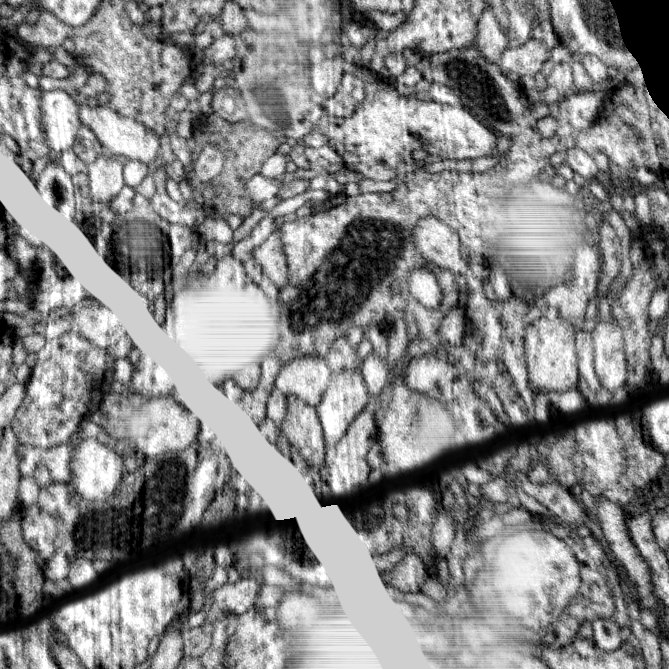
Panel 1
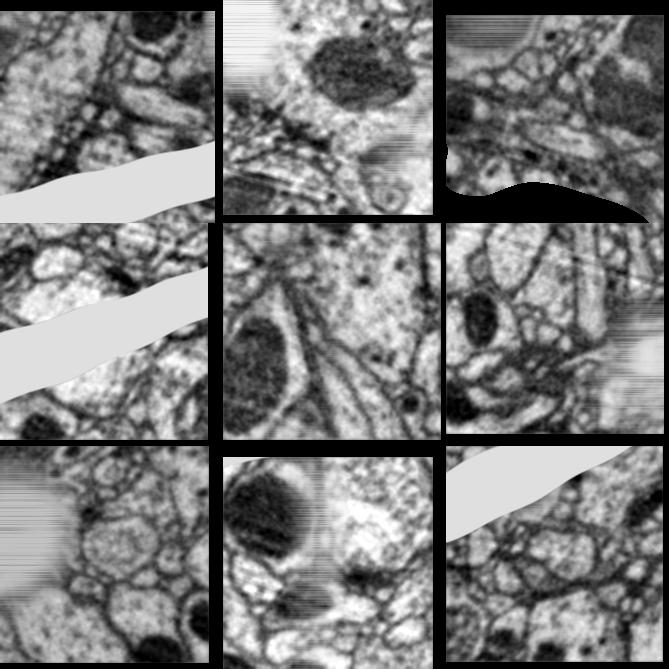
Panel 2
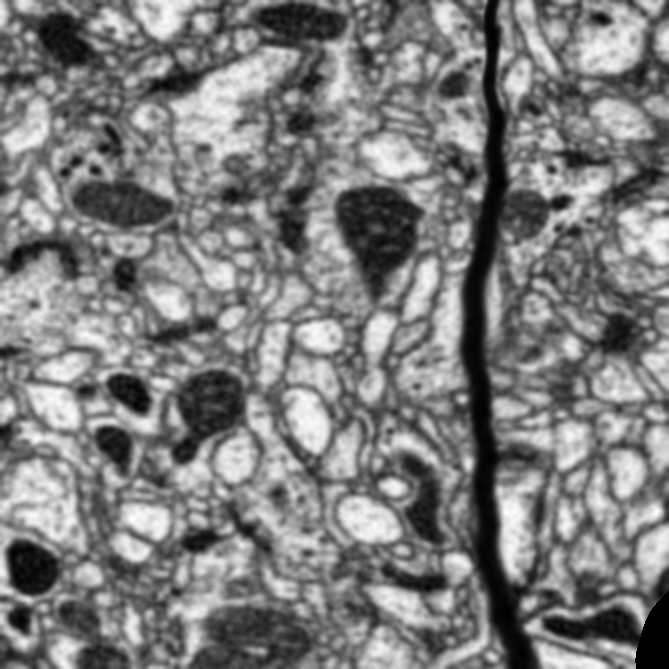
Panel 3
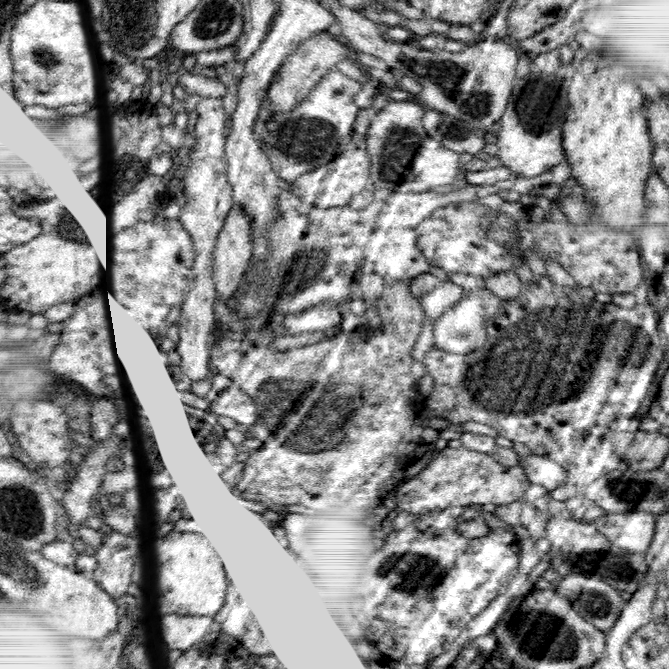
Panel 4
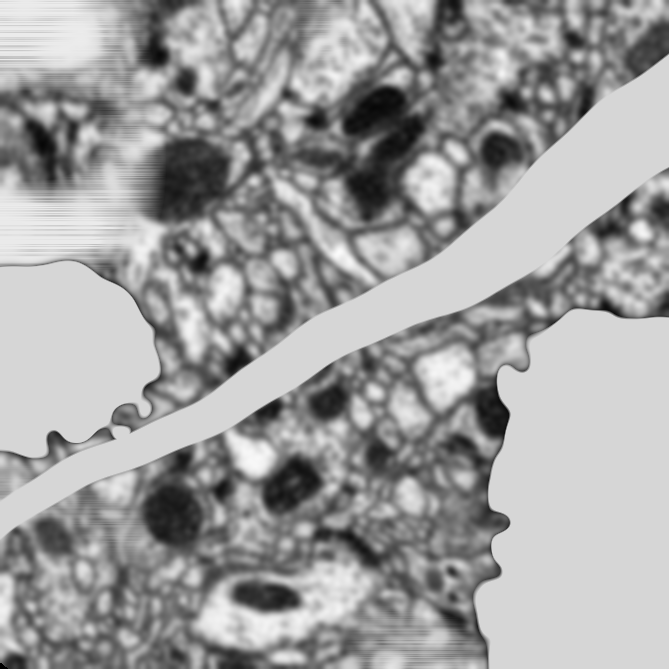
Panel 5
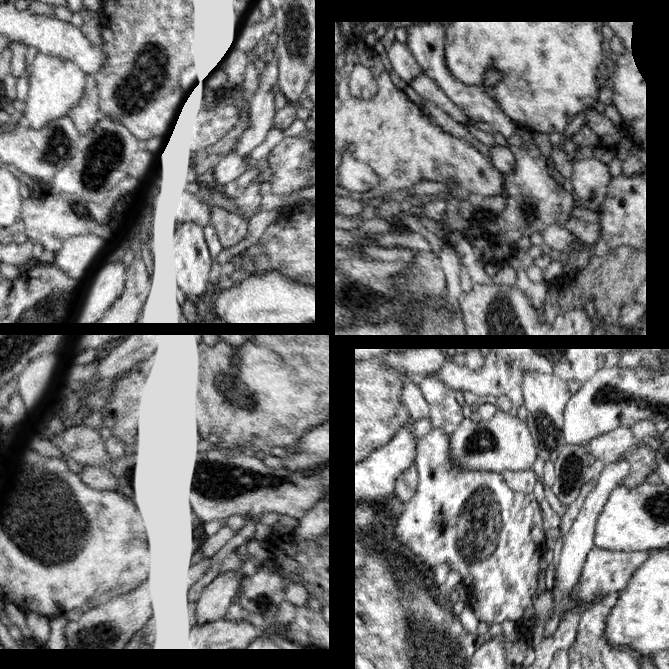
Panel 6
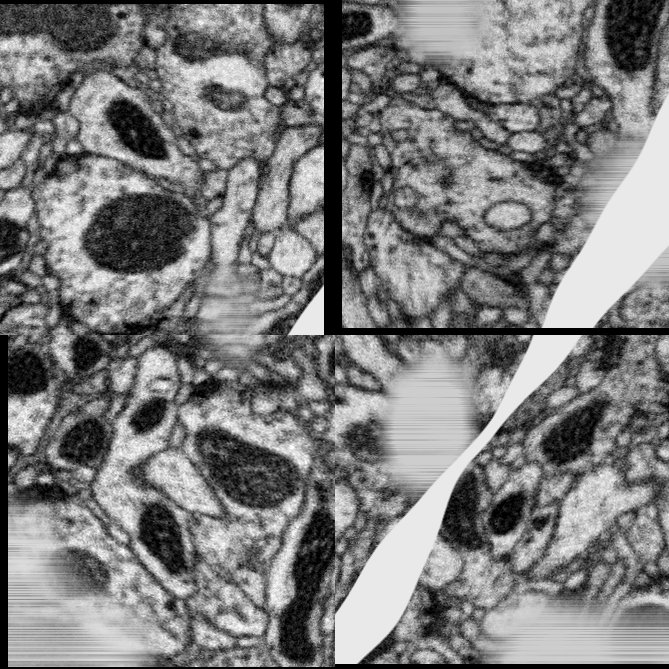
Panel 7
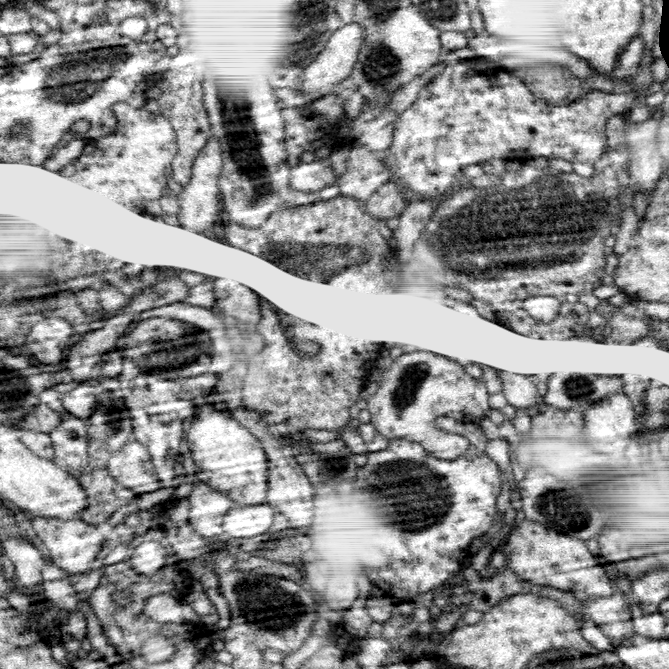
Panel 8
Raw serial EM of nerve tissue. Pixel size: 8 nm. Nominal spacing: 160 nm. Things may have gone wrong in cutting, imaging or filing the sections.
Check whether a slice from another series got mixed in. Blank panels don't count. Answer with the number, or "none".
none

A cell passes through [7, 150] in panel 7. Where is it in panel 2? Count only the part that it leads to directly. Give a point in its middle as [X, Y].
[406, 632]

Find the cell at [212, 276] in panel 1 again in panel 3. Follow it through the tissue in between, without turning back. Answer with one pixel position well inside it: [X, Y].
[303, 371]

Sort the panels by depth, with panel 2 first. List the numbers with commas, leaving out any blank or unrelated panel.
2, 4, 8, 7, 6, 3, 1, 5

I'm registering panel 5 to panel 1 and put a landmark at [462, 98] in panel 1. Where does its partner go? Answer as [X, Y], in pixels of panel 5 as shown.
[259, 661]

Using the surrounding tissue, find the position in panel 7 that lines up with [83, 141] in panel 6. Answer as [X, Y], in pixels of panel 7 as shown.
[543, 495]

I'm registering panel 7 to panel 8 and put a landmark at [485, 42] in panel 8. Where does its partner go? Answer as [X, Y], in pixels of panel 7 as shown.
[41, 473]

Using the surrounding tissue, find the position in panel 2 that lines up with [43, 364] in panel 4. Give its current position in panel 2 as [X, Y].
[594, 595]

